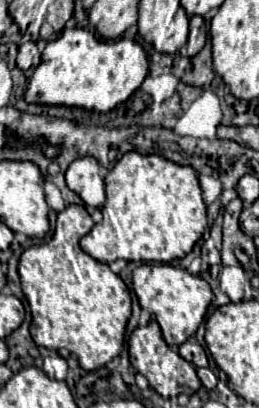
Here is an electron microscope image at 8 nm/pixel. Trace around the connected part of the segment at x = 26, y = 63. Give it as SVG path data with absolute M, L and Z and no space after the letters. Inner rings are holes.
M25 42L23 46L19 46L19 56L17 56L17 68L21 68L23 72L33 70L41 64L41 52L37 50L35 42Z

